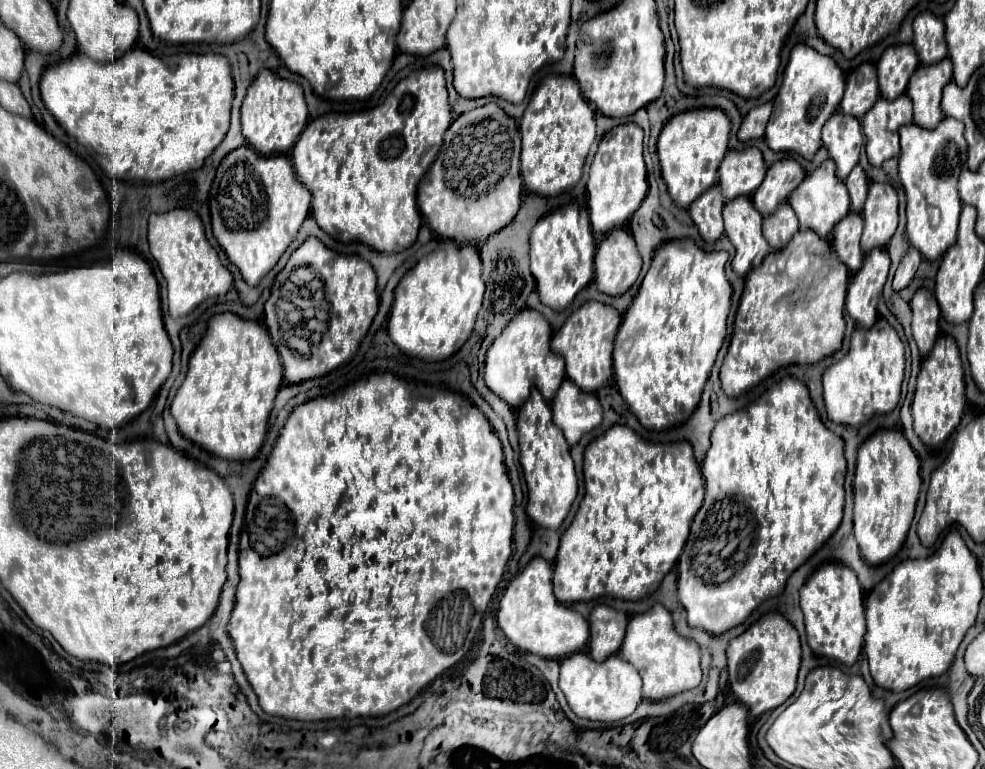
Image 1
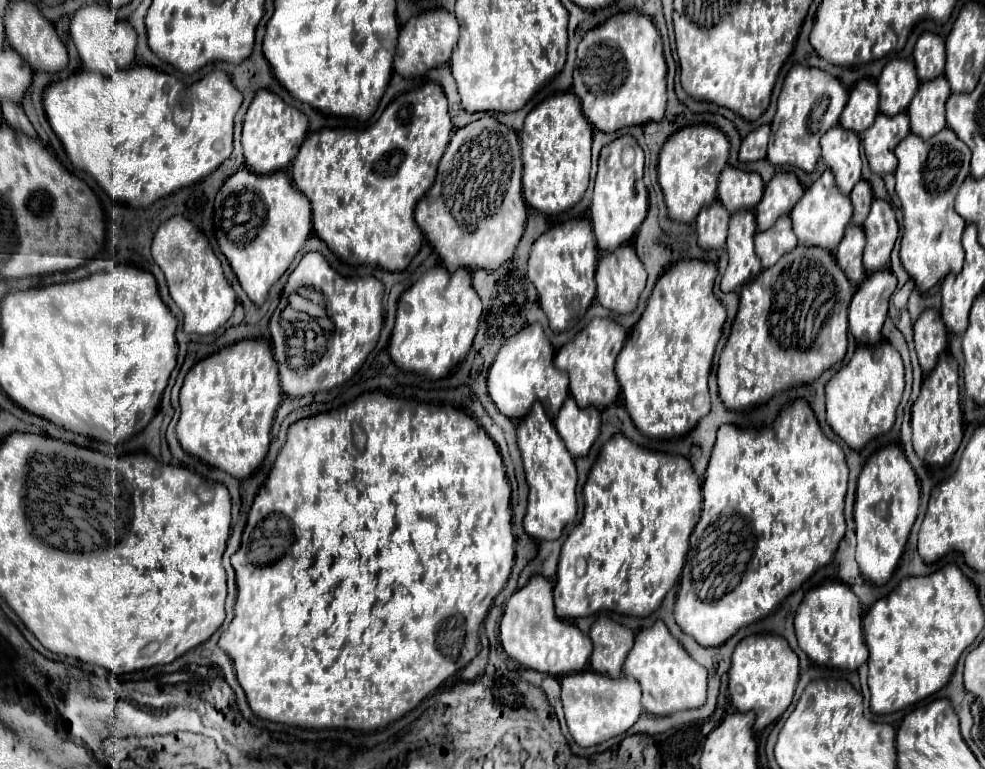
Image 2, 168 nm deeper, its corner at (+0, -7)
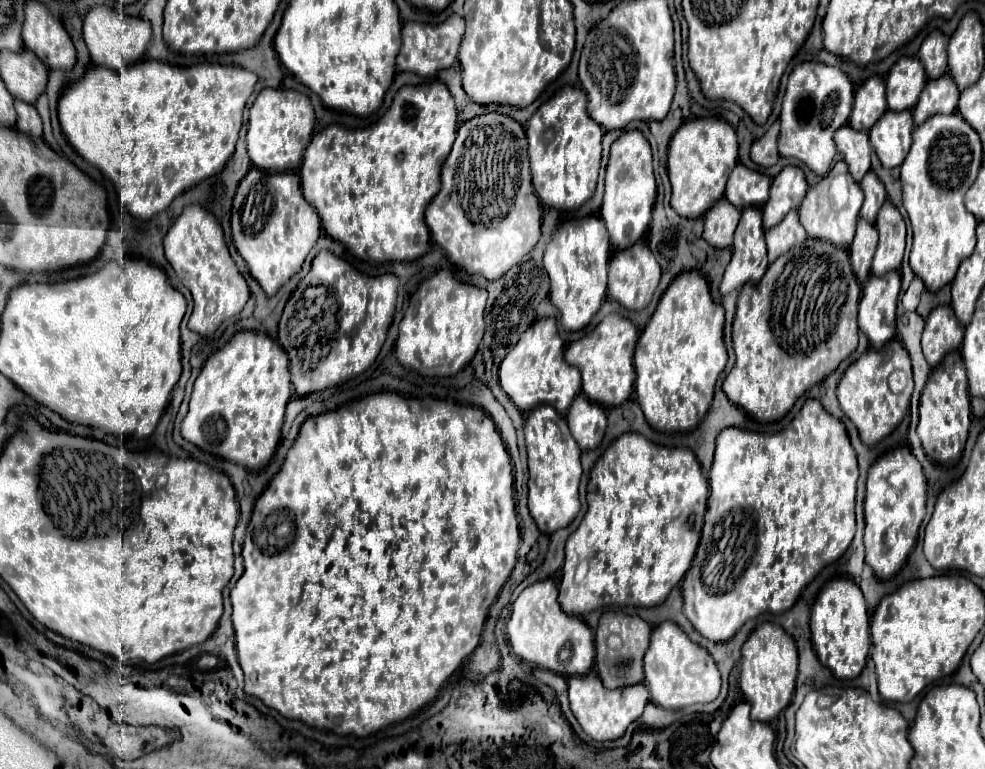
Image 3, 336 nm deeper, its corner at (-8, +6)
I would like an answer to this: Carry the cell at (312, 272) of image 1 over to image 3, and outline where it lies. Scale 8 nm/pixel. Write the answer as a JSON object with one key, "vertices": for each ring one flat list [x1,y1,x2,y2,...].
{"vertices":[[329,250,317,254,317,258,311,264,311,270,287,300,279,322,279,344,289,356,289,370,293,374,291,382,295,386,297,396,307,396,311,392,321,392,325,388,339,386,361,374,365,368,369,368,369,364,377,358,387,338,387,330,393,322,397,288,399,280,393,274,371,278,359,274,345,260,337,258]]}

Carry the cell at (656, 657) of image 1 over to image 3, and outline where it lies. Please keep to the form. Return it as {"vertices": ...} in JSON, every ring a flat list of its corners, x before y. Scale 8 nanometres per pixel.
{"vertices":[[663,622,653,628,651,634,651,644,645,654,645,682,651,692,651,700,657,706,679,710,691,704,713,702,721,688,721,674,707,650,691,642,677,624]]}

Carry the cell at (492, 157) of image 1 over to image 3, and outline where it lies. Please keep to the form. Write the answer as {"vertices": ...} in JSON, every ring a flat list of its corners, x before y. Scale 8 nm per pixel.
{"vertices":[[489,112,461,124,453,150,441,170,441,192,427,206,425,222,435,244,441,246,455,266,467,274,481,274,487,280,501,278,533,250,541,236,541,206,531,184,527,136,519,122,509,116]]}

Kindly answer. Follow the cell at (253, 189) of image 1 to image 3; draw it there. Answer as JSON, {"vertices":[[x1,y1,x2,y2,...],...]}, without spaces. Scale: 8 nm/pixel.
{"vertices":[[251,168,249,174,241,180,237,188,237,196,233,200,231,230,233,230,233,242,239,254,243,256,243,260,247,262,251,276,261,284,267,296,275,296,277,290,301,270,307,254,319,240,321,218,317,216,317,210,303,198,301,182,295,174,269,174,259,168]]}

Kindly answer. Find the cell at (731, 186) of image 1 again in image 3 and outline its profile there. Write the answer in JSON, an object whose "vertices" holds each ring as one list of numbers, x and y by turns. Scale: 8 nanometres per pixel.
{"vertices":[[737,164,729,176,725,198,735,208,763,208,769,200,769,186,771,178,765,174,759,174,755,170,745,168,743,164]]}

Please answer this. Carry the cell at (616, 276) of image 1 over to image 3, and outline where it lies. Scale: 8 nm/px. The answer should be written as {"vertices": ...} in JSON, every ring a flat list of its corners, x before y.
{"vertices":[[639,240,631,248,621,250,611,258,607,294,609,298,617,300,621,306,629,310,643,310,653,300,655,288,659,286,659,278,661,278,661,266,657,264,655,256,649,252,649,246,643,240]]}

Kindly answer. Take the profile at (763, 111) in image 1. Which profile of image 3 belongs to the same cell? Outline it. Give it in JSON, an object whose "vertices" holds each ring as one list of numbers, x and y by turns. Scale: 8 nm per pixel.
{"vertices":[[775,122,767,134,759,140,753,142,751,146,751,160,759,166,773,166,779,160,779,152,777,152,777,136,779,136,779,122]]}

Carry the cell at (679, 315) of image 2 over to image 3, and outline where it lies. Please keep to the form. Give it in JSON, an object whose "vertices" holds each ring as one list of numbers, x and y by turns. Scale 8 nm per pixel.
{"vertices":[[685,272,677,276,671,286,661,296,655,314,651,316,649,324,639,336,637,350,635,350,635,392,641,404,641,410,651,428,659,432,691,432,695,426,705,418,711,400,713,388,727,364,727,348,723,342,723,306,715,304,709,294,709,284,699,272]]}

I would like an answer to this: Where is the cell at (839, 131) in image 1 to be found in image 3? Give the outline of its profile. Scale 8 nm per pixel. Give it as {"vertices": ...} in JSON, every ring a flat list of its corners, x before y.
{"vertices":[[845,126,841,128,841,132,835,132,835,144,837,150,843,154,853,180,861,182,871,166,871,144,867,132]]}

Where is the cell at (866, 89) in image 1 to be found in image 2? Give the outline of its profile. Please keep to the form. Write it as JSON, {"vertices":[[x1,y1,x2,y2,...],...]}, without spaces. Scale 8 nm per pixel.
{"vertices":[[859,81,851,93,849,101,841,113,839,123,855,133,863,133,879,113,879,91,873,81]]}

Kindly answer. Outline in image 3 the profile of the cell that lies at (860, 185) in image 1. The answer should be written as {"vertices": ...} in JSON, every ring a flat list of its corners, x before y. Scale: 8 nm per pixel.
{"vertices":[[867,172,863,182,861,182,861,190,865,192,861,218,865,218,869,224,873,224,877,218,877,212,881,210,881,204,887,200,885,184,873,172]]}

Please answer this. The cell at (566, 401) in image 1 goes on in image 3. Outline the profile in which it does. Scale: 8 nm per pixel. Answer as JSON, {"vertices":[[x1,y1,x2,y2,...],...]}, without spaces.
{"vertices":[[579,394,567,412,567,424,581,450,597,448,603,440,607,426,605,410,599,404,589,402,583,394]]}

